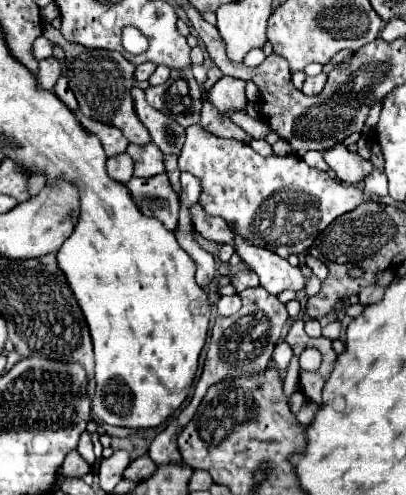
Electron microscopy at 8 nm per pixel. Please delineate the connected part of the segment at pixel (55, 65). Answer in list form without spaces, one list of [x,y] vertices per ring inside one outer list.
[[[52,56],[38,62],[38,72],[36,72],[36,80],[38,80],[38,86],[44,88],[44,90],[52,90],[58,76],[60,76],[60,62],[54,60]]]

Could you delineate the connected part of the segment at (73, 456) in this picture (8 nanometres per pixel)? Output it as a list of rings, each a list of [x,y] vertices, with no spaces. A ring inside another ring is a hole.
[[[72,450],[66,456],[66,460],[64,460],[62,468],[60,468],[60,474],[62,476],[84,476],[88,472],[90,472],[90,464],[76,450]]]

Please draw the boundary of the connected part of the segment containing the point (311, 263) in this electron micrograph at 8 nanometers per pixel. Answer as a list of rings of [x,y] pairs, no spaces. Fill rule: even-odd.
[[[306,256],[306,260],[304,260],[304,264],[320,278],[320,280],[324,280],[326,276],[328,276],[328,268],[320,262],[320,260],[316,260],[314,256]]]

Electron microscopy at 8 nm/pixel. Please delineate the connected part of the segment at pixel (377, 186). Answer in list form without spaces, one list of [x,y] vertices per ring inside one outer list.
[[[372,170],[372,174],[364,182],[364,194],[374,194],[374,196],[386,196],[388,194],[388,180],[384,172]]]

